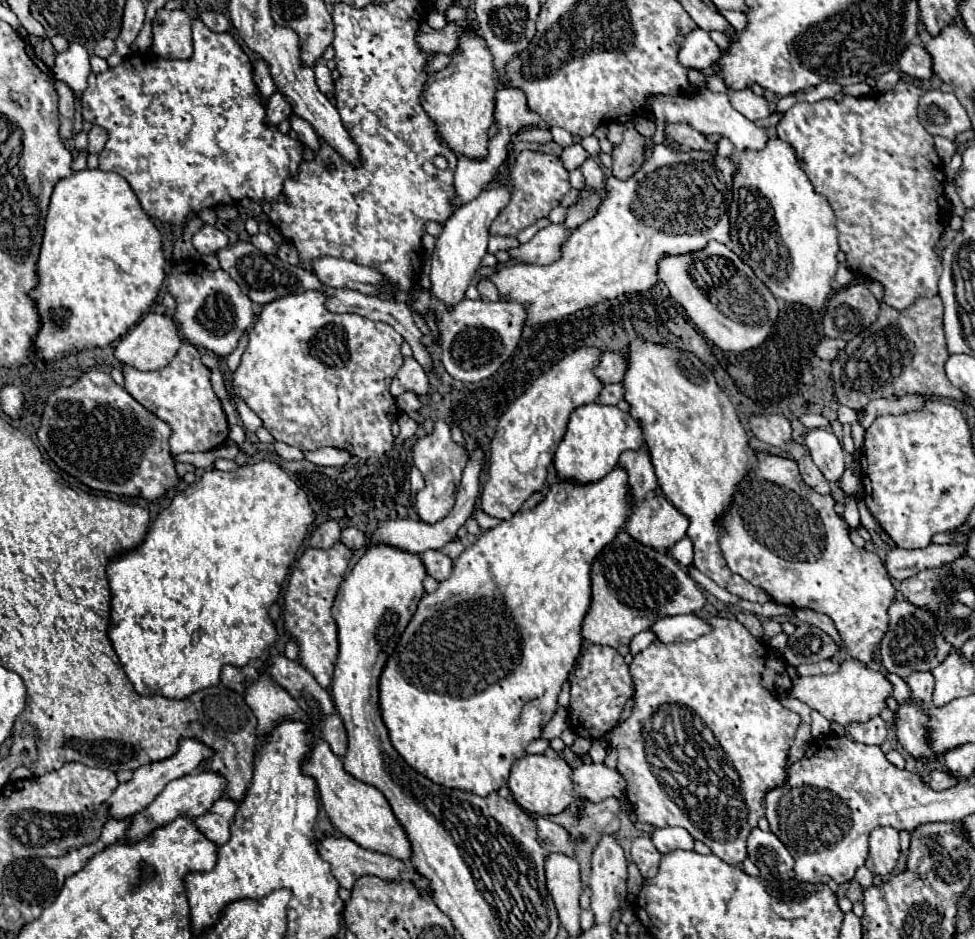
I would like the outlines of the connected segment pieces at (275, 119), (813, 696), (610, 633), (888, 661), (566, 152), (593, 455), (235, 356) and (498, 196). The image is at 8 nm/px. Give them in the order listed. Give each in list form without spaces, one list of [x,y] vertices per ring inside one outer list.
[[[275,91],[271,95],[271,99],[267,101],[267,123],[269,125],[279,125],[287,117],[291,117],[291,105],[285,99],[283,93]]]
[[[845,659],[837,673],[831,675],[815,675],[815,677],[797,677],[791,683],[791,689],[785,697],[797,699],[809,705],[811,711],[819,711],[827,721],[833,723],[853,723],[867,721],[869,717],[879,715],[885,707],[885,699],[891,695],[891,683],[885,679],[881,671],[875,671],[863,665],[857,659]]]
[[[623,529],[591,565],[591,605],[581,633],[591,643],[617,649],[619,645],[629,645],[637,633],[647,631],[655,619],[699,613],[705,603],[703,589],[667,551],[647,547]]]
[[[907,599],[895,601],[889,607],[889,629],[881,639],[881,647],[879,647],[881,663],[889,673],[907,679],[911,673],[917,671],[933,671],[939,663],[947,659],[949,651],[951,651],[951,643],[939,631],[939,621],[935,613],[917,607]]]
[[[575,143],[571,147],[565,147],[559,159],[561,159],[561,163],[563,163],[563,167],[567,171],[573,171],[573,169],[581,167],[581,163],[587,159],[587,153],[585,153],[585,149],[579,143]]]
[[[589,403],[571,413],[567,433],[555,453],[553,465],[559,479],[573,481],[577,485],[589,485],[613,471],[623,451],[637,451],[641,445],[643,437],[639,423],[629,413],[623,413],[617,407]]]
[[[245,333],[245,335],[241,337],[239,345],[235,347],[235,351],[227,357],[227,365],[229,365],[229,369],[237,369],[237,367],[239,367],[239,363],[241,363],[241,355],[243,355],[243,351],[245,351],[245,347],[247,347],[247,341],[249,341],[249,333]]]
[[[507,161],[495,171],[493,179],[481,189],[481,193],[469,201],[459,205],[449,221],[443,225],[443,233],[437,237],[435,251],[431,255],[431,293],[445,301],[447,305],[455,305],[465,297],[467,287],[471,285],[471,279],[475,271],[481,265],[483,255],[487,253],[487,241],[489,241],[489,227],[495,221],[495,217],[505,209],[513,193],[513,183],[511,183],[511,169]]]

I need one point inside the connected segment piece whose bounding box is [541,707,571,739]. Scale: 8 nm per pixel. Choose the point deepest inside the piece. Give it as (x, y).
(560, 722)

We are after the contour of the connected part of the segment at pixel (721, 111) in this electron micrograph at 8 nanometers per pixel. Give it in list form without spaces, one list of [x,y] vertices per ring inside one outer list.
[[[705,89],[705,91],[689,95],[689,97],[687,95],[653,95],[653,97],[647,97],[647,111],[653,115],[656,123],[656,131],[651,137],[655,144],[662,143],[664,127],[667,123],[687,123],[703,135],[717,133],[721,137],[727,137],[739,151],[743,151],[743,149],[763,149],[765,141],[769,139],[767,129],[757,127],[753,121],[745,119],[741,113],[737,113],[729,105],[727,93],[713,93],[713,91]]]

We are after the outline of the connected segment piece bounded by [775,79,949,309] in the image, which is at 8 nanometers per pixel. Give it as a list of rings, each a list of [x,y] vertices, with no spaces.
[[[899,81],[895,85],[895,89],[883,93],[883,95],[873,95],[873,97],[843,97],[843,101],[835,101],[835,99],[821,99],[817,103],[795,103],[781,119],[781,123],[775,127],[777,129],[777,135],[787,141],[791,147],[797,149],[797,155],[803,159],[803,169],[807,171],[813,187],[827,197],[829,205],[833,207],[833,211],[837,213],[839,221],[837,221],[837,227],[839,227],[839,249],[845,253],[847,257],[847,265],[851,267],[851,271],[867,277],[867,279],[873,279],[873,281],[879,281],[883,287],[885,287],[885,297],[883,301],[893,307],[893,309],[907,309],[909,305],[913,305],[913,301],[921,295],[925,297],[933,297],[937,295],[937,281],[941,277],[941,261],[935,253],[935,245],[941,237],[941,233],[945,231],[945,225],[947,225],[947,219],[949,219],[949,205],[947,205],[947,199],[943,195],[943,181],[945,181],[945,173],[943,173],[943,165],[941,165],[941,159],[937,157],[935,153],[935,145],[933,145],[933,137],[923,129],[923,125],[919,123],[917,119],[917,101],[921,97],[923,89],[919,89],[917,85],[909,83],[909,81]]]

